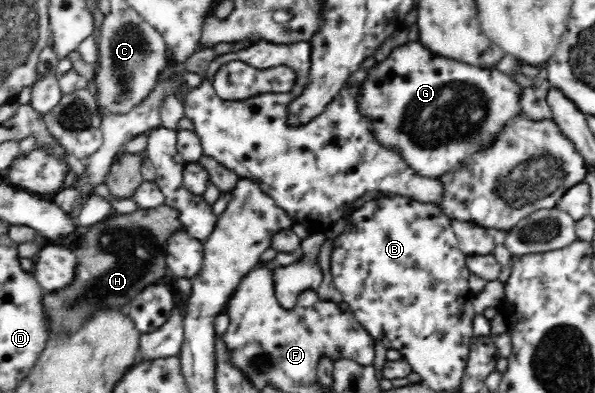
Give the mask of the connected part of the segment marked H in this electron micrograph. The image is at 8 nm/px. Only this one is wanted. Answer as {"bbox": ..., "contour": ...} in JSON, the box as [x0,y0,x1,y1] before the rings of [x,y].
{"bbox":[42,205,183,339],"contour":[[[167,205],[153,209],[137,209],[129,214],[116,214],[87,228],[84,240],[78,250],[74,250],[74,276],[68,286],[62,286],[54,292],[42,292],[42,313],[48,327],[50,339],[71,335],[79,331],[94,313],[108,309],[126,309],[129,302],[143,289],[154,284],[158,278],[166,274],[166,249],[171,236],[183,230],[180,211]]]}

